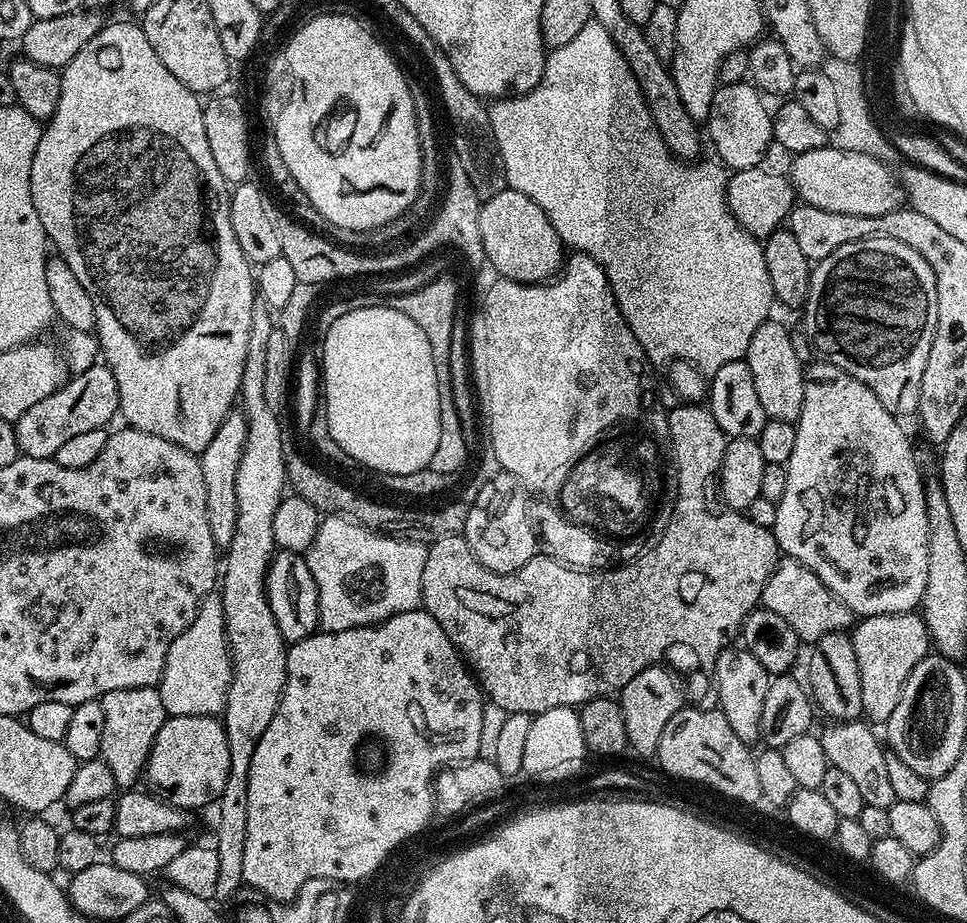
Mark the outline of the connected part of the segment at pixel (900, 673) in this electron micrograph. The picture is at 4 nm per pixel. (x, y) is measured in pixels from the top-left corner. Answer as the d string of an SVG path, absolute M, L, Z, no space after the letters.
M915 611L902 614L878 614L863 617L851 629L854 658L858 658L858 674L862 674L862 706L869 721L886 722L902 698L906 678L929 655L928 627L923 615Z

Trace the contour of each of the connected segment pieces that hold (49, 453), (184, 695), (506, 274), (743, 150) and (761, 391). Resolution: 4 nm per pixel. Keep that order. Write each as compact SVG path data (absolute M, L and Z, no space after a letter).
M103 362L92 364L85 372L75 373L59 390L50 394L50 398L34 402L26 414L14 421L19 455L51 460L69 438L89 430L108 428L111 420L117 419L119 410L118 382L114 382L114 374Z
M213 594L205 598L194 622L174 642L166 654L166 666L159 682L162 706L168 716L215 716L224 710L228 687L232 681L232 658L224 621L222 598Z
M506 187L500 193L480 205L478 230L482 230L482 246L485 261L496 271L497 277L519 284L542 284L563 269L566 249L558 238L550 218L526 194Z
M752 82L721 83L714 94L712 109L706 121L706 136L712 139L719 163L728 170L758 168L765 163L768 147L773 147L772 112L764 105L765 97Z
M775 318L764 321L758 330L754 330L754 338L750 338L748 355L750 374L754 378L754 390L758 393L758 402L762 402L762 410L769 420L781 420L795 424L800 419L802 402L804 401L805 365L800 365L800 356L796 353L796 344L784 324Z

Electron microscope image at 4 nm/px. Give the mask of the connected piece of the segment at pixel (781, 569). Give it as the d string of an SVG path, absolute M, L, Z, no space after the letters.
M791 558L781 559L777 564L762 590L760 604L786 618L802 642L815 642L831 632L848 632L854 624L854 613L825 586L824 580Z

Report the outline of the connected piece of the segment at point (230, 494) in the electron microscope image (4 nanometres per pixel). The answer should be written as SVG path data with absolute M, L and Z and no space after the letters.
M233 410L223 420L222 426L218 428L217 434L210 440L210 445L206 446L199 455L199 462L202 466L202 478L205 479L206 487L206 514L210 523L211 537L214 538L217 549L226 550L233 541L234 526L237 525L237 472L241 464L242 454L245 450L245 440L248 437L248 422L243 411Z

